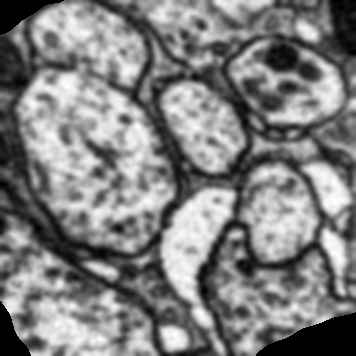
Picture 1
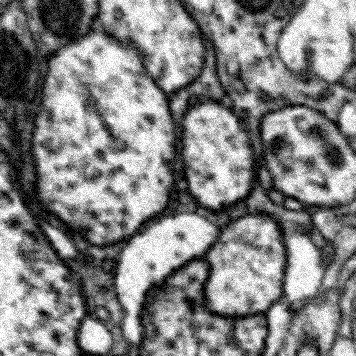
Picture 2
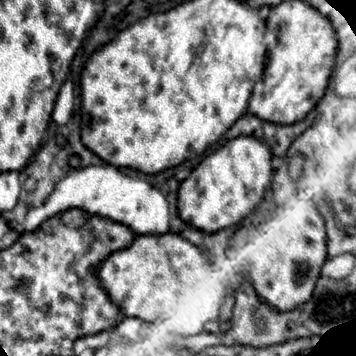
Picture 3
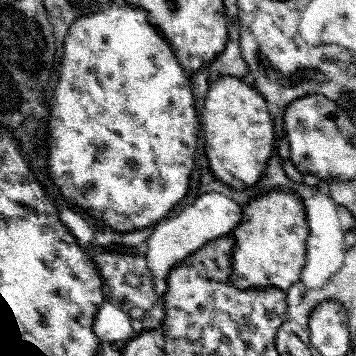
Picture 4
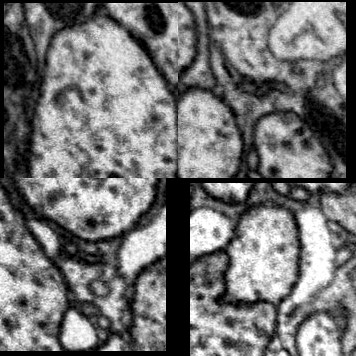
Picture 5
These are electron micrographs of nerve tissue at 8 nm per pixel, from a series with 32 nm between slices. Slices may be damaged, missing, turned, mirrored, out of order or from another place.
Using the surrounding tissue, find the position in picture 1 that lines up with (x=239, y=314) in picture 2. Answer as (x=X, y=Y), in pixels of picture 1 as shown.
(x=292, y=254)

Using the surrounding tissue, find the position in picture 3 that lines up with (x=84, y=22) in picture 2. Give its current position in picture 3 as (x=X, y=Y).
(x=257, y=2)

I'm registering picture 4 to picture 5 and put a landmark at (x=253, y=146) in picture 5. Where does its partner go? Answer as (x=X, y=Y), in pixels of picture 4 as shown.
(x=285, y=131)

